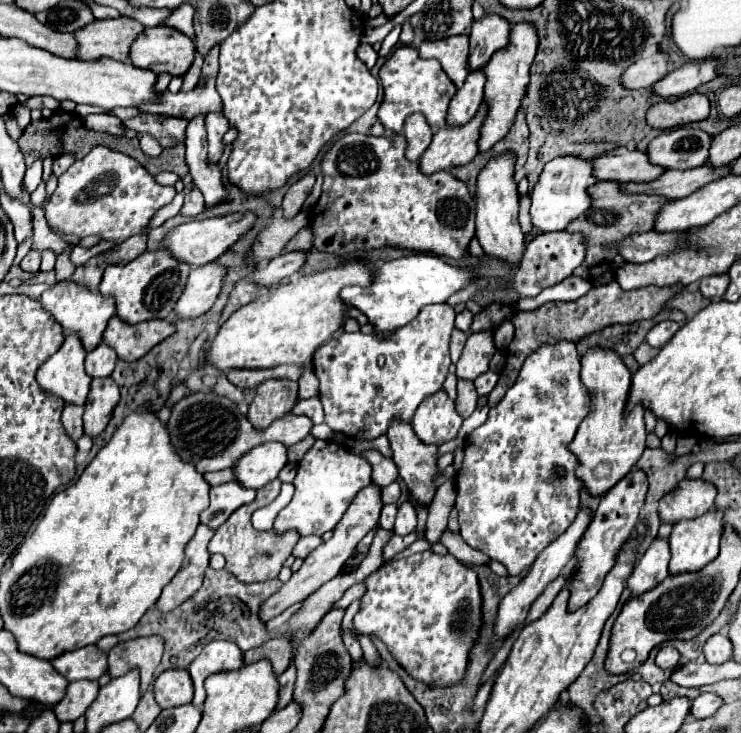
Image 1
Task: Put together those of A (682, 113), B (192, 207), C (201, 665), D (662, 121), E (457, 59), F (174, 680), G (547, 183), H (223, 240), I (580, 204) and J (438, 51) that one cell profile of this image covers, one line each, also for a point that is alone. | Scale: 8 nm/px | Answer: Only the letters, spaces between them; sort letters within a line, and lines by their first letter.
A D
B
C
E J
F
G I
H

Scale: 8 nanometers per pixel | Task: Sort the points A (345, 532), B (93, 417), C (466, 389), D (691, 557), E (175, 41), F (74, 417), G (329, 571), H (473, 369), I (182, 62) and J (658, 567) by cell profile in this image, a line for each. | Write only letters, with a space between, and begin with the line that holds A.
A G
B
C
D
E I
F
H
J

